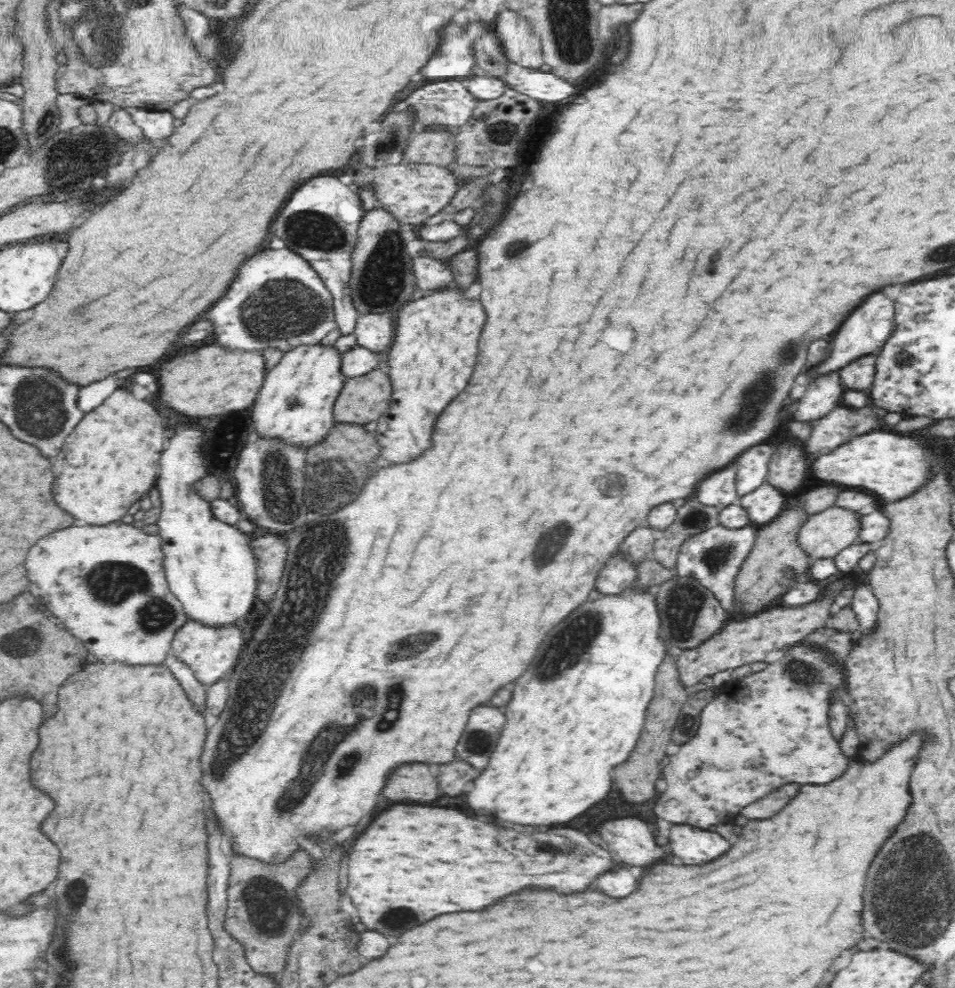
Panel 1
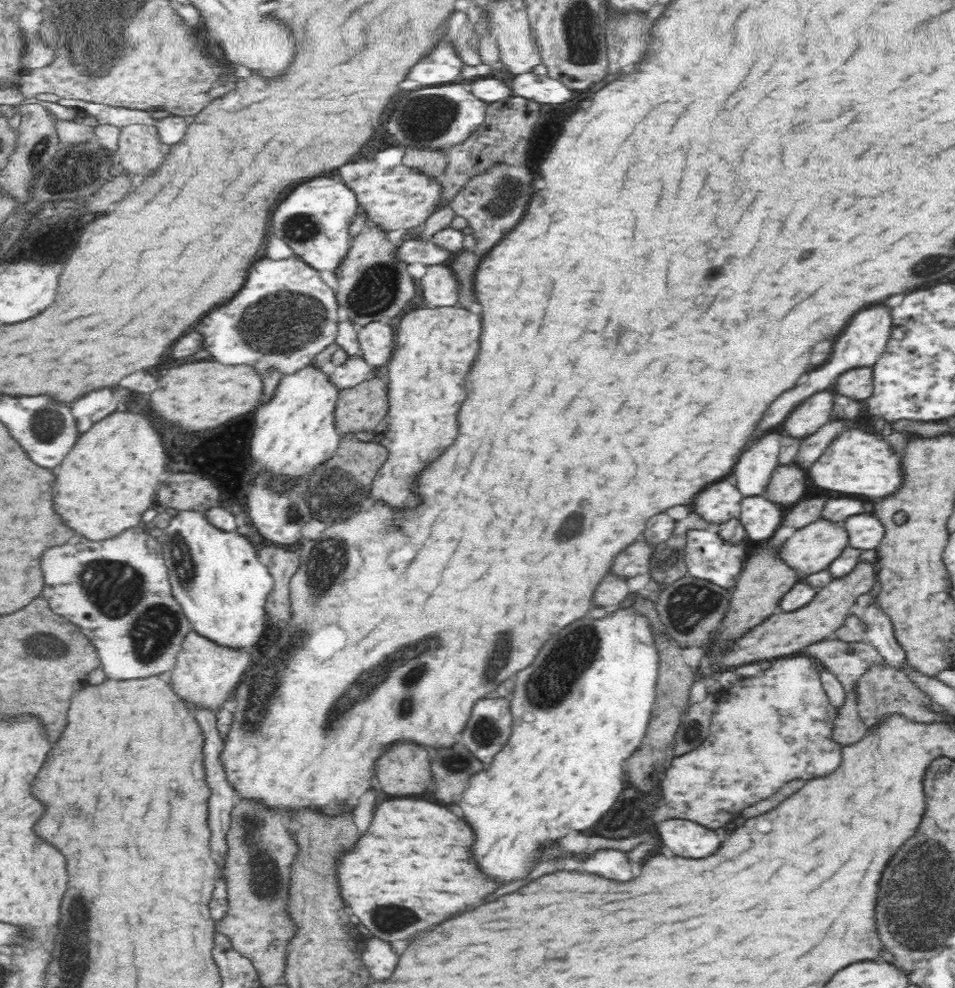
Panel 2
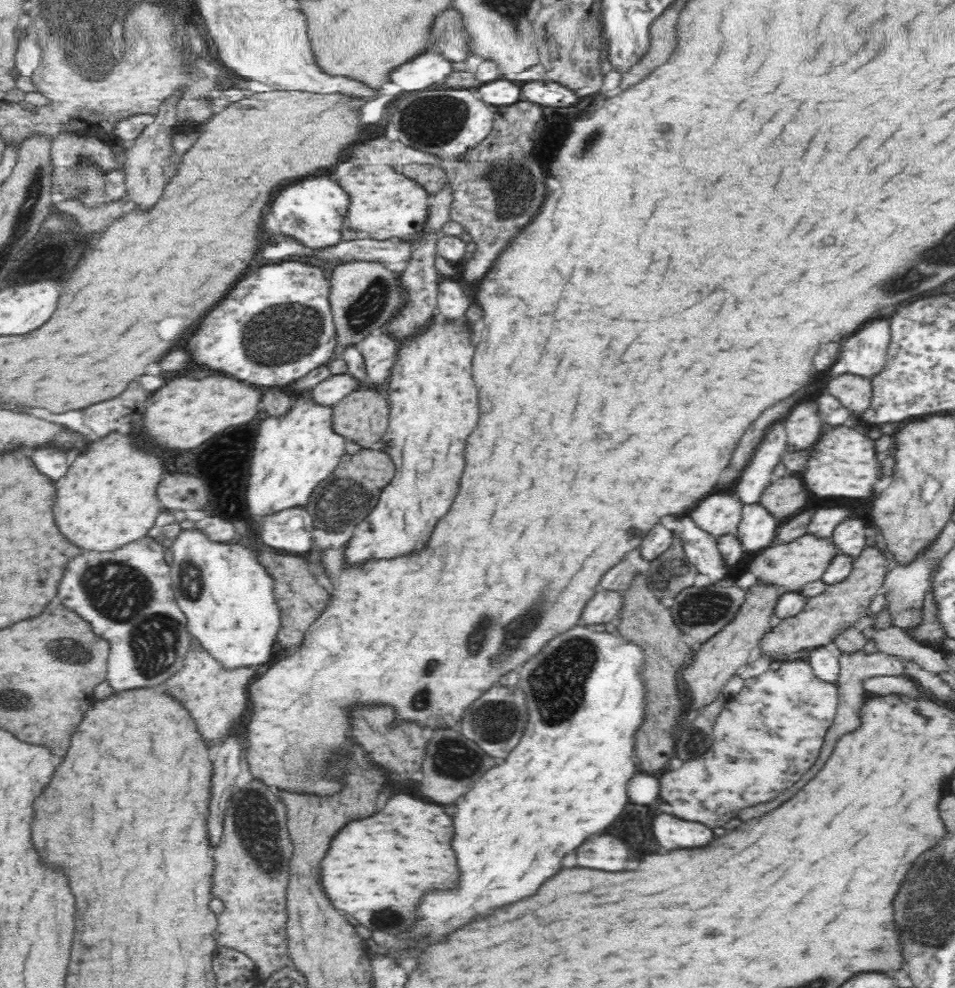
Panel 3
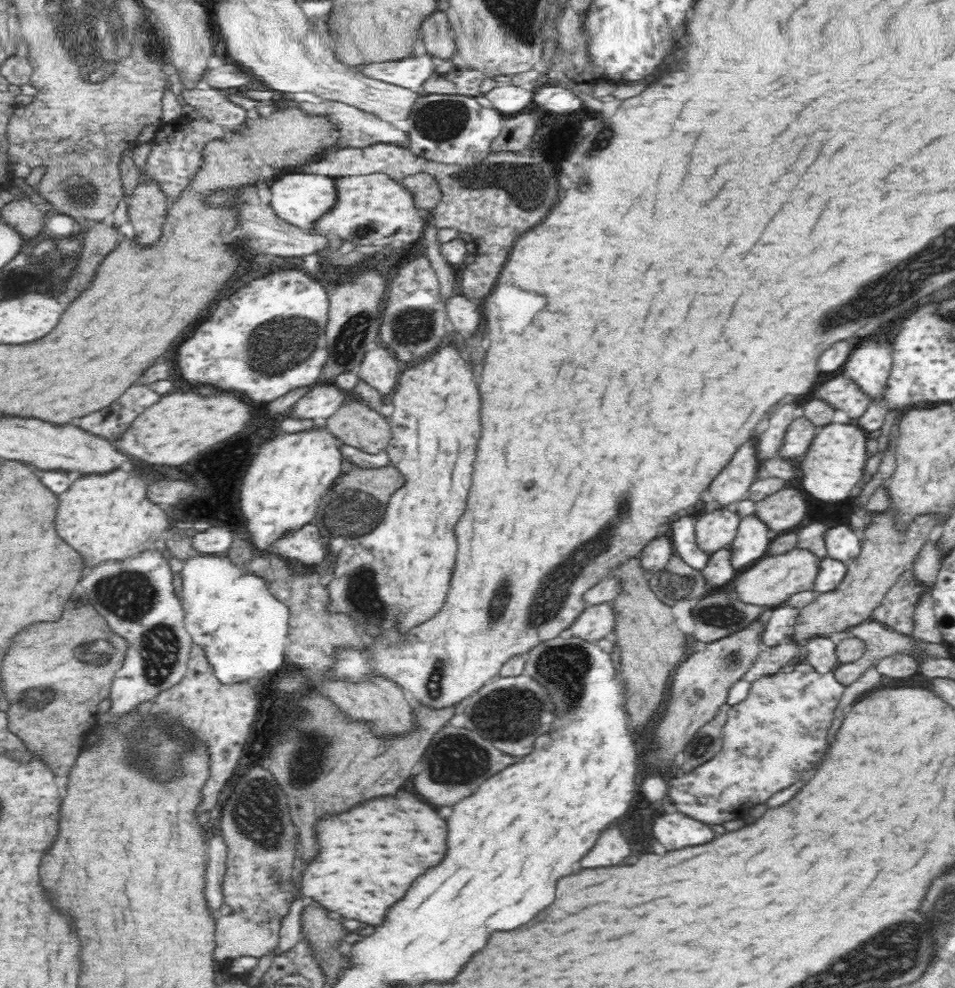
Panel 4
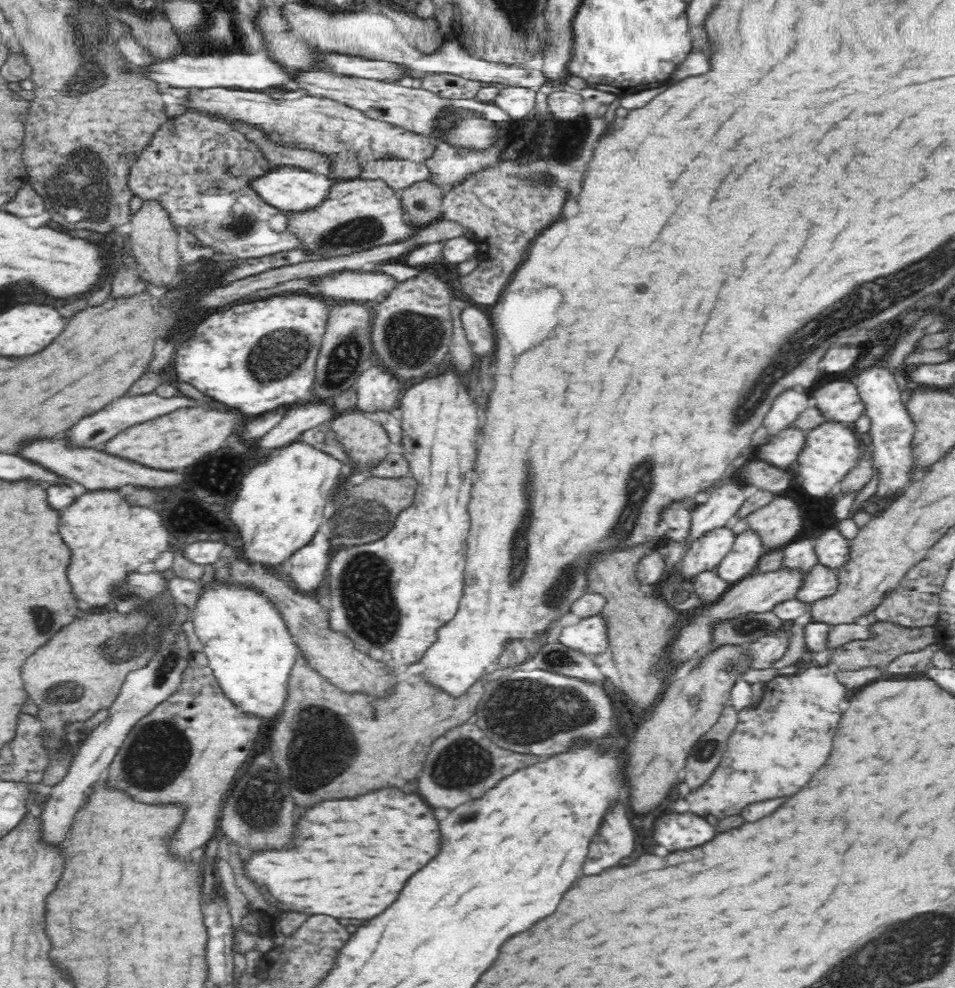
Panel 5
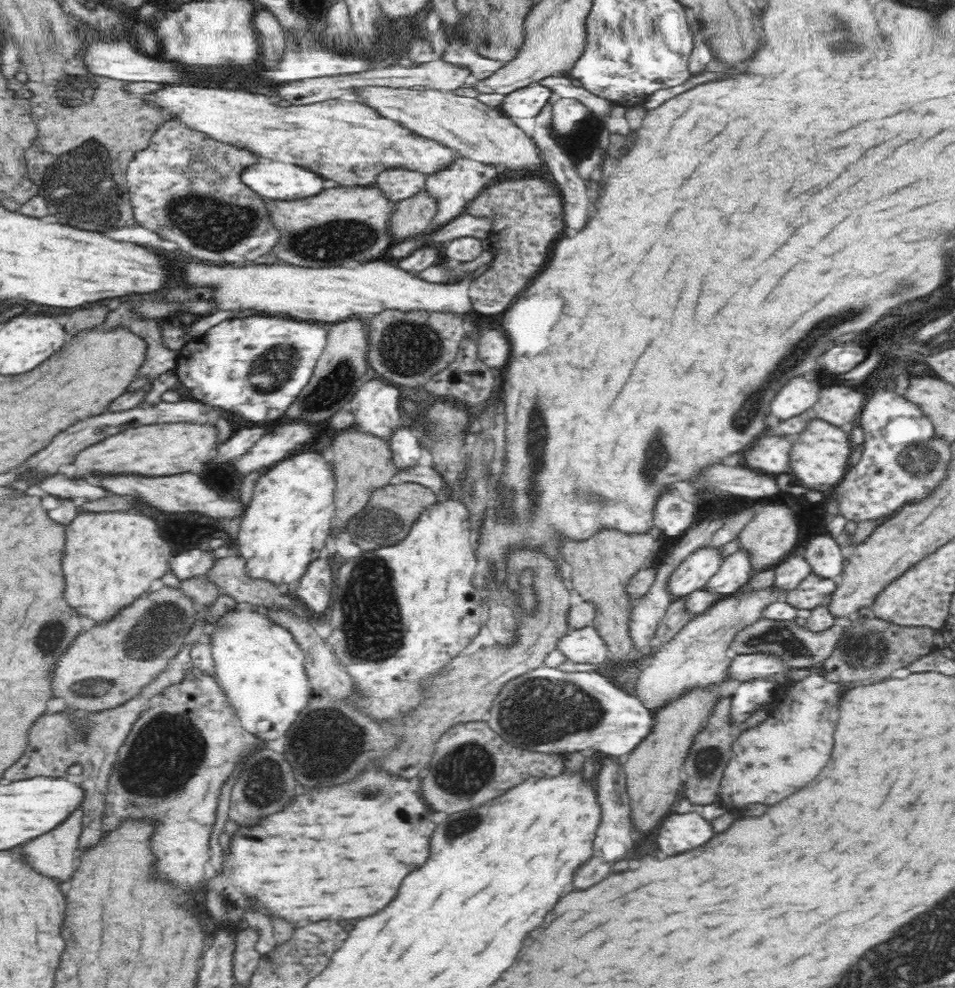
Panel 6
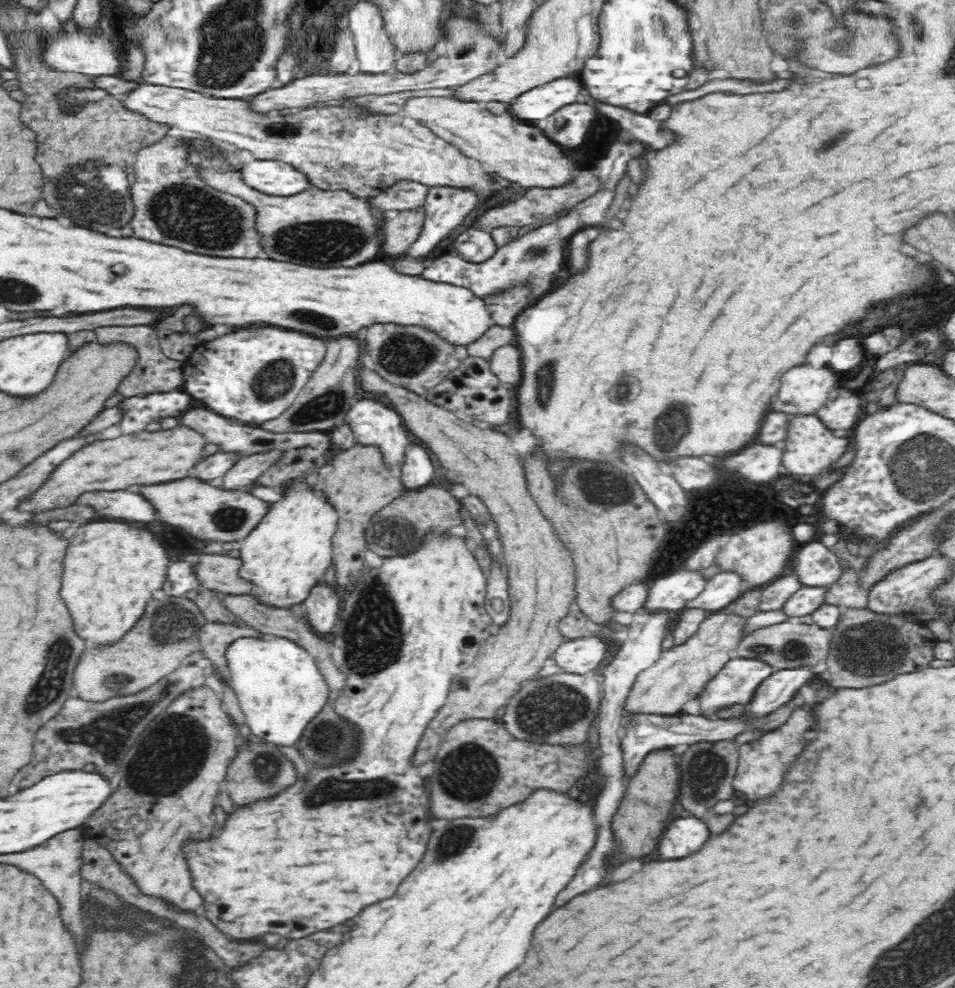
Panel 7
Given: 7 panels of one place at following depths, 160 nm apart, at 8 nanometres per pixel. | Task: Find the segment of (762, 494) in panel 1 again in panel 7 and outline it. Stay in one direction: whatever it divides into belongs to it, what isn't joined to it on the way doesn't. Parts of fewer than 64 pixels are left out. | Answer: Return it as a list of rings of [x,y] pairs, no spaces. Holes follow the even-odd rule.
[[[721,571],[707,581],[704,590],[694,600],[686,603],[684,609],[698,608],[707,615],[730,608],[746,591],[748,585],[741,575],[733,571]]]

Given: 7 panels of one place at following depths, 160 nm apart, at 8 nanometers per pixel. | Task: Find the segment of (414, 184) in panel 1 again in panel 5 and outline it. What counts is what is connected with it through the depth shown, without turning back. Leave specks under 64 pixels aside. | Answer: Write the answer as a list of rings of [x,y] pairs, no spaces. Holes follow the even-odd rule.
[[[358,178],[350,180],[338,180],[334,184],[326,198],[318,206],[318,210],[306,213],[286,214],[290,220],[289,230],[305,243],[305,250],[310,250],[314,256],[345,255],[361,250],[368,250],[382,245],[395,244],[412,239],[419,227],[408,219],[408,213],[402,205],[401,198],[397,195],[397,190],[388,186],[384,179],[364,180]]]

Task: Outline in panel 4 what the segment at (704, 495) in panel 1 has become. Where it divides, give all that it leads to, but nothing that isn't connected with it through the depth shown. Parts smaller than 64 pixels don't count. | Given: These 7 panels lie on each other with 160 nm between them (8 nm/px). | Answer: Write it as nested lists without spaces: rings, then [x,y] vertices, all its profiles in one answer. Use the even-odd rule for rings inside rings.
[[[728,506],[704,512],[696,517],[695,533],[698,546],[710,554],[719,548],[730,546],[741,521],[738,511]]]

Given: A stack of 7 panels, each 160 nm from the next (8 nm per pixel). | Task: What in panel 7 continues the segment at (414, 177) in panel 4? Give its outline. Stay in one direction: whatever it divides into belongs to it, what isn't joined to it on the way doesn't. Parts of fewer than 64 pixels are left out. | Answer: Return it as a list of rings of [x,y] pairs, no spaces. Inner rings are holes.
[[[423,207],[416,208],[415,210],[400,211],[390,214],[389,217],[385,219],[382,226],[382,254],[386,254],[386,256],[398,256],[398,258],[402,258],[404,252],[408,250],[409,247],[418,239],[424,221],[425,211],[423,210]]]

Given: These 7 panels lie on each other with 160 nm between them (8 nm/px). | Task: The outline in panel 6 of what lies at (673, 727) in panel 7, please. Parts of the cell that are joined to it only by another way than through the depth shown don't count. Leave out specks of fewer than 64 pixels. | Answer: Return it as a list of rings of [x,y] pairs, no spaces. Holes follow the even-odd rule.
[[[545,665],[504,683],[487,712],[482,716],[482,721],[506,744],[529,752],[546,752],[563,757],[572,752],[584,751],[597,756],[608,755],[622,761],[650,732],[650,727],[654,726],[652,710],[646,708],[636,696],[622,691],[598,672],[564,672]],[[760,678],[741,682],[731,697],[731,716],[735,722],[743,723],[762,706],[773,704],[774,692],[782,685],[771,678]]]

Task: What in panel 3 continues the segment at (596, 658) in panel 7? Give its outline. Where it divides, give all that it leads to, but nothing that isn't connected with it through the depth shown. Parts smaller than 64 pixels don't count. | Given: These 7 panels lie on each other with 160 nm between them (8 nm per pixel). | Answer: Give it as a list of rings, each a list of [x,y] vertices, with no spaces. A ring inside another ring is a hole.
[[[598,588],[586,603],[582,620],[590,622],[588,626],[616,622],[623,604],[624,597],[621,591]]]

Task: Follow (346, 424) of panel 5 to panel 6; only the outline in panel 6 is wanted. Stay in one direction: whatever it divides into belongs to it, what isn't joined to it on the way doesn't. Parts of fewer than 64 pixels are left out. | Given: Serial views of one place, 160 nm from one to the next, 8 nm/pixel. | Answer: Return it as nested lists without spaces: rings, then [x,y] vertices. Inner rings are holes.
[[[358,424],[338,431],[331,443],[328,457],[334,465],[334,475],[336,475],[332,530],[342,528],[343,531],[349,518],[364,508],[371,490],[394,482],[393,472],[396,467],[389,442],[360,429]]]

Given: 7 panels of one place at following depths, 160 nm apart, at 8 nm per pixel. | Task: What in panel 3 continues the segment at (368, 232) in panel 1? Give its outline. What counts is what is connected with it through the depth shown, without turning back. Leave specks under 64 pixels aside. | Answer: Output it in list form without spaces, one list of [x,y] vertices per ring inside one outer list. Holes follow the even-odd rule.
[[[351,259],[341,261],[332,270],[329,299],[337,330],[337,356],[340,347],[355,345],[369,334],[385,330],[387,323],[405,304],[406,292],[400,283],[399,273],[390,267],[381,262]]]

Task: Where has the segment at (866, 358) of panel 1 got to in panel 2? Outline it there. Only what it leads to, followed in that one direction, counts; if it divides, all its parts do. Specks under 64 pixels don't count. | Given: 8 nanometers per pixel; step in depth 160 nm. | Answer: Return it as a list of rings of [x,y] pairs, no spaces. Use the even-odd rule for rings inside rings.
[[[861,366],[840,374],[833,390],[856,400],[866,400],[874,390],[873,367]]]

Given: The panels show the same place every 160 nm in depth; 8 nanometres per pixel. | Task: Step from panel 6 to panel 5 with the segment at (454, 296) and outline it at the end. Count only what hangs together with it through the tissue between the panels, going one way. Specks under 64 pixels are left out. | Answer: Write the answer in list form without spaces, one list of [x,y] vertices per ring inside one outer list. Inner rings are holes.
[[[364,270],[364,271],[348,271],[346,274],[344,272],[340,272],[340,274],[334,275],[324,275],[323,277],[318,278],[326,278],[326,280],[322,280],[320,284],[316,284],[314,288],[310,288],[310,292],[312,294],[324,294],[324,296],[332,296],[332,298],[342,298],[342,300],[348,301],[372,301],[374,303],[380,302],[381,298],[389,293],[389,290],[393,289],[393,286],[396,284],[396,279],[384,272],[379,271],[371,271],[371,270]]]

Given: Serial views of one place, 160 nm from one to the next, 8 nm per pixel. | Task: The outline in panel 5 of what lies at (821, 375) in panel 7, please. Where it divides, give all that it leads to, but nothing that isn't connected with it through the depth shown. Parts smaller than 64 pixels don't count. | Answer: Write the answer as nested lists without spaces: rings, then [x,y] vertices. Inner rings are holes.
[[[790,390],[790,392],[780,394],[774,400],[770,412],[764,418],[764,426],[766,426],[770,437],[780,434],[782,430],[788,427],[792,427],[799,414],[812,406],[813,402],[814,400],[808,398],[808,394],[798,392],[798,390]]]

